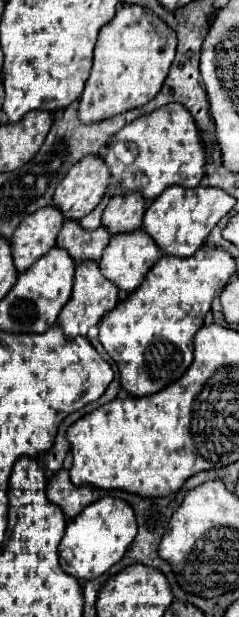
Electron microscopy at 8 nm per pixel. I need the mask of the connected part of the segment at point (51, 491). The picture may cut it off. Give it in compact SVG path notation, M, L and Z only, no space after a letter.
M59 470L51 476L47 484L47 498L51 504L59 506L63 514L71 520L75 518L85 506L93 502L93 488L91 486L75 486L69 478L67 470Z

